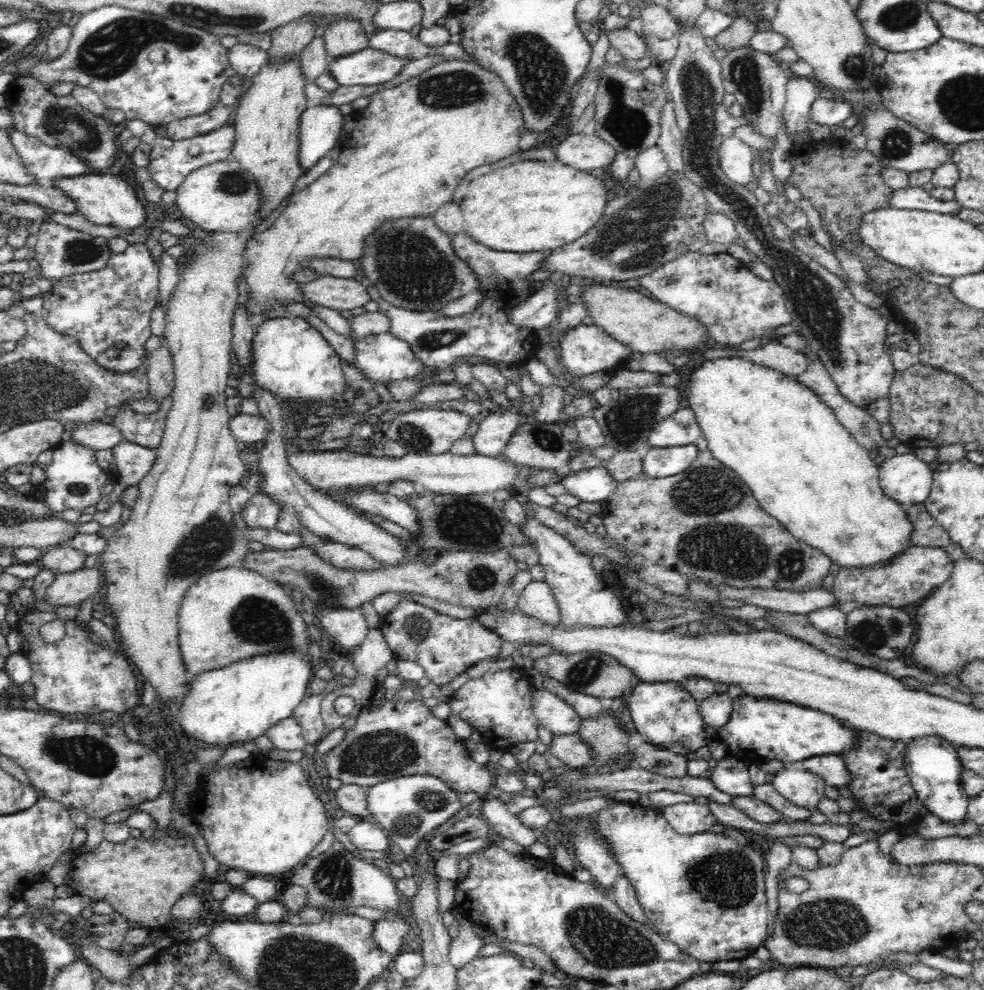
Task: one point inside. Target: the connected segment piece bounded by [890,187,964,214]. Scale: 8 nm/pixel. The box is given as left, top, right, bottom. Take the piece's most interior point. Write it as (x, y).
(910, 198)

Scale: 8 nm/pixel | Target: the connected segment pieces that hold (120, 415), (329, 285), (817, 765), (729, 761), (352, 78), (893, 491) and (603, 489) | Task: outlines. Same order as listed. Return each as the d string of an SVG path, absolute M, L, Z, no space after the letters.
M164 406L150 414L124 407L113 412L112 424L122 433L124 441L154 450L163 440L166 412L168 408Z
M322 276L310 282L300 283L303 295L318 306L338 311L351 311L370 301L366 291L367 283L362 279Z
M831 754L812 757L803 760L802 768L822 776L828 786L835 786L836 788L839 786L850 787L851 776L841 755Z
M731 754L719 760L707 777L720 791L732 797L752 796L754 792L755 784L749 777L749 769Z
M366 47L329 61L328 71L339 86L370 86L384 84L394 79L410 62L410 56L392 56L387 52Z
M900 449L897 455L879 460L879 485L883 493L906 509L924 503L931 490L933 471L914 452Z
M606 468L580 469L569 472L561 480L567 494L573 500L582 502L600 502L606 500L616 490L617 484Z

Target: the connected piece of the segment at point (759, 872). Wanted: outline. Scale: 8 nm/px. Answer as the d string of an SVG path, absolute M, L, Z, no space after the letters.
M618 802L592 813L592 816L595 816L599 836L611 844L621 872L635 888L641 910L648 915L653 928L676 944L684 954L711 964L717 960L742 961L763 945L767 936L768 914L763 877L766 864L761 852L749 844L741 846L724 833L678 834L660 810L638 803Z

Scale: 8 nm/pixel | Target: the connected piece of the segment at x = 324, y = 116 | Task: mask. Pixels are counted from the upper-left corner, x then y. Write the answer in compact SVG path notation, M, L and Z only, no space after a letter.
M334 105L307 108L300 118L298 160L302 170L312 168L329 150L340 145L344 115Z

